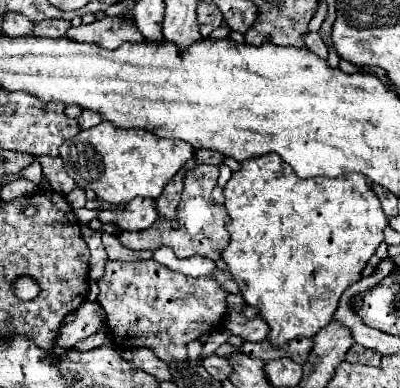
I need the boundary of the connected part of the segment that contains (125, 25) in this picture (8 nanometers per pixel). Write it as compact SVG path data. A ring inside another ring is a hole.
M113 16L96 20L91 24L71 26L65 34L77 42L95 42L109 50L119 48L123 42L141 42L145 40L133 22L133 16Z

